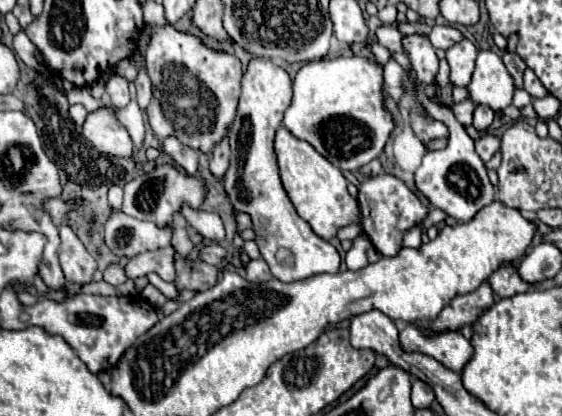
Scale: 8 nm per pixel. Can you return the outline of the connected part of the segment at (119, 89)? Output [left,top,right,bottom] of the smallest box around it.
[106,74,130,108]

